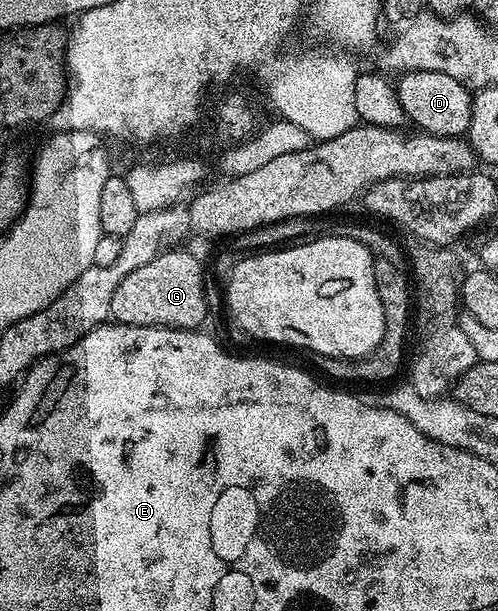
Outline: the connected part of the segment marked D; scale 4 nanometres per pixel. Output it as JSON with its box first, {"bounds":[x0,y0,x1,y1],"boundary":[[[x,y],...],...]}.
{"bounds":[396,71,474,137],"boundary":[[[407,71],[397,76],[396,90],[407,120],[417,130],[440,137],[462,137],[469,132],[474,96],[456,77],[439,71]]]}

